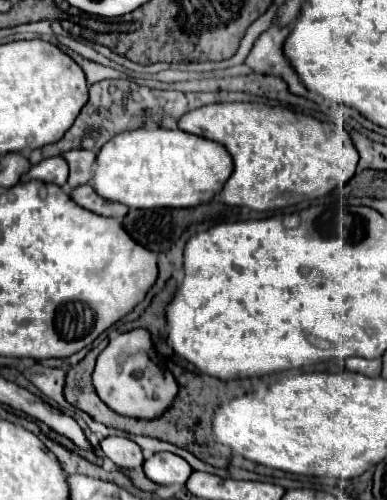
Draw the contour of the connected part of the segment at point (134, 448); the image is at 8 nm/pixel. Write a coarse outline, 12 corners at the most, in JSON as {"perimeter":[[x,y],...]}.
{"perimeter":[[128,437],[100,441],[104,457],[124,469],[140,469],[142,449]]}

